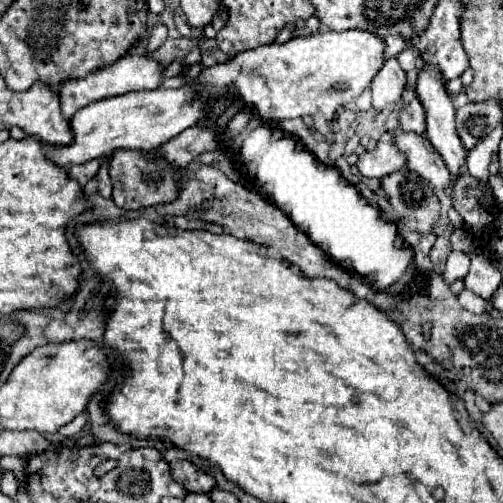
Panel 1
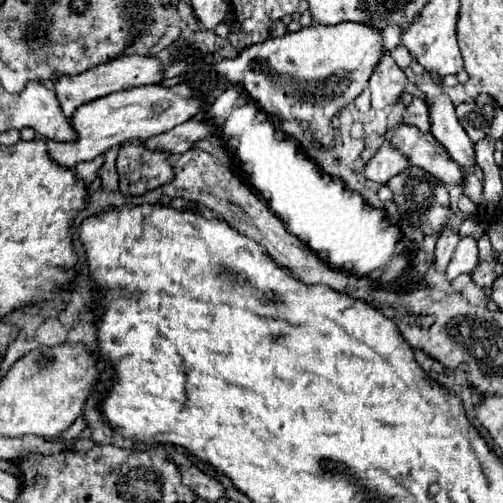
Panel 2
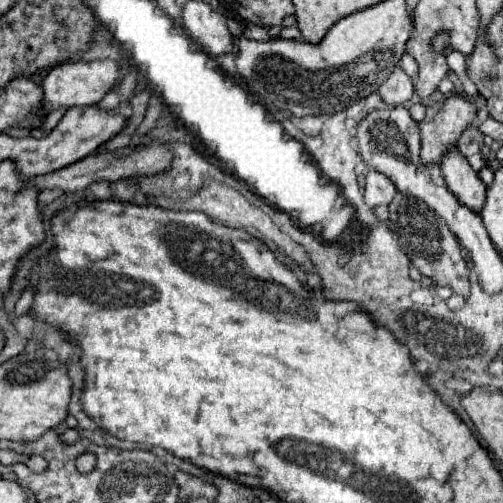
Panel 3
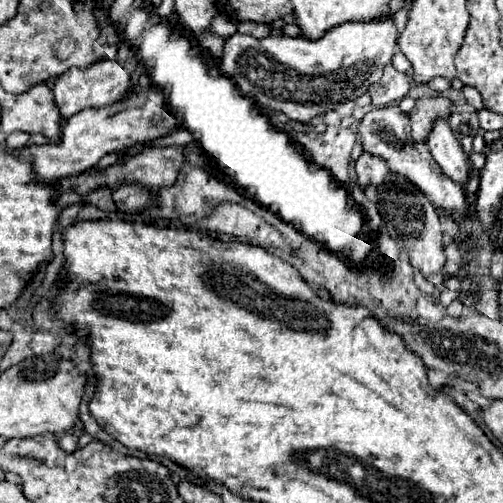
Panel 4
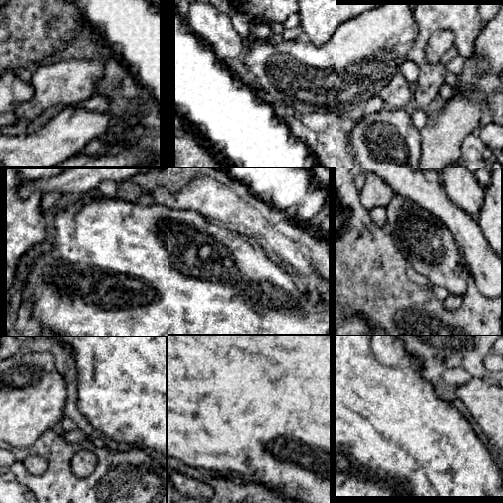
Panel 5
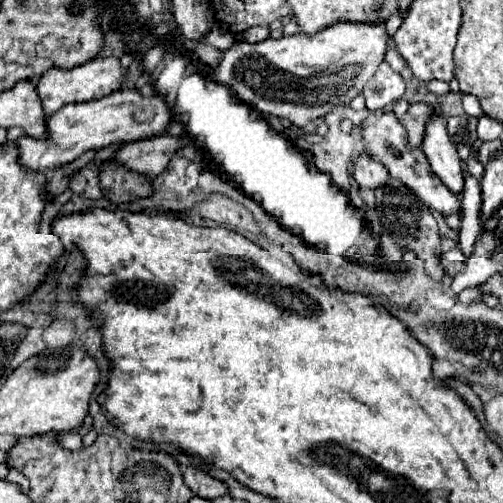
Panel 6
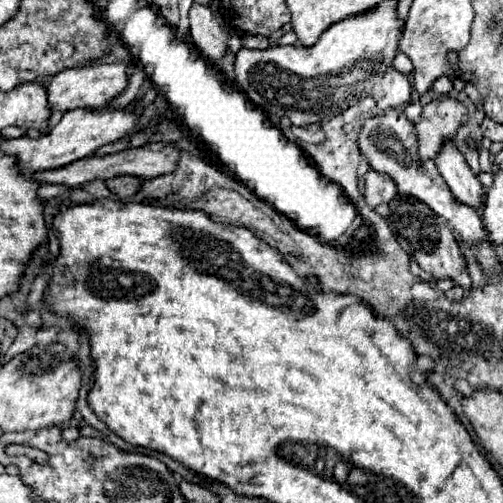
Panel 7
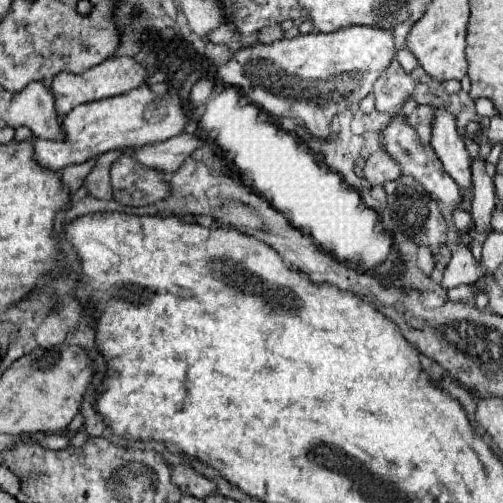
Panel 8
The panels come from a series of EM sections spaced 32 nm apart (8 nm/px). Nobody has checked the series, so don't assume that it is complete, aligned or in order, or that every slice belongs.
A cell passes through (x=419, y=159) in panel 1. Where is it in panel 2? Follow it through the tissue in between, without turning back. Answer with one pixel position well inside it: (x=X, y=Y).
(x=424, y=150)

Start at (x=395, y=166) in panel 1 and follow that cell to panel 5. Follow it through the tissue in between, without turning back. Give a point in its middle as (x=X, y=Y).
(x=376, y=192)

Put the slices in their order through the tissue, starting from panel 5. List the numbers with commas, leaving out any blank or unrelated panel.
5, 3, 7, 4, 6, 8, 2, 1

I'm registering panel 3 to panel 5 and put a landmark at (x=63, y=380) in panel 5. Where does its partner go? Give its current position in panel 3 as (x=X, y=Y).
(x=65, y=379)

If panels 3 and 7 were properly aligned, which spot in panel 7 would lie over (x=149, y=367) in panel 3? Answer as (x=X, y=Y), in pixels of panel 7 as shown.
(x=149, y=363)

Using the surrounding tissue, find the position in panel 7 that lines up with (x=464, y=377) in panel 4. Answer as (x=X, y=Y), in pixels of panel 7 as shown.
(x=456, y=363)

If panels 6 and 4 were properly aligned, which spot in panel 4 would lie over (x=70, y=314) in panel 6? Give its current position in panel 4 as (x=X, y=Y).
(x=59, y=322)

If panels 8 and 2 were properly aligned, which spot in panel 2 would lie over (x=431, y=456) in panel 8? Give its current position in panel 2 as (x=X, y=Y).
(x=428, y=455)

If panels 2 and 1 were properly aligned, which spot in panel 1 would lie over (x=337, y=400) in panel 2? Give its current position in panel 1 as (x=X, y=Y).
(x=339, y=393)

